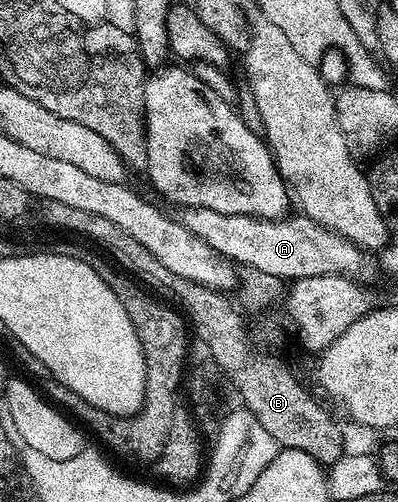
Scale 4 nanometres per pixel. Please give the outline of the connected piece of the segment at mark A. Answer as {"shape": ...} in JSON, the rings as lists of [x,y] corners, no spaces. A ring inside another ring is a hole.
{"shape":[[[182,208],[180,221],[188,231],[196,234],[196,238],[200,238],[200,242],[208,242],[212,250],[235,265],[247,264],[247,269],[277,276],[286,282],[313,275],[336,274],[354,278],[366,264],[363,249],[301,214],[262,220],[258,216],[220,214],[207,208]]]}

